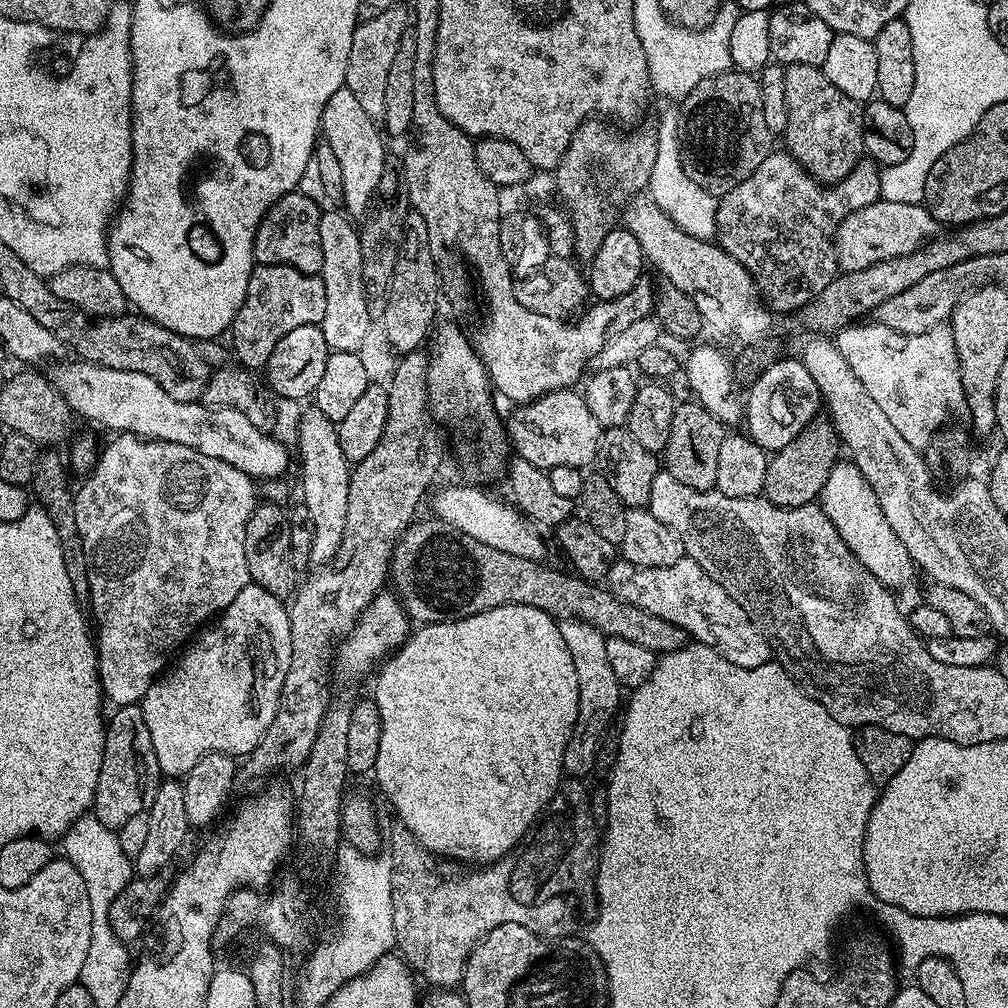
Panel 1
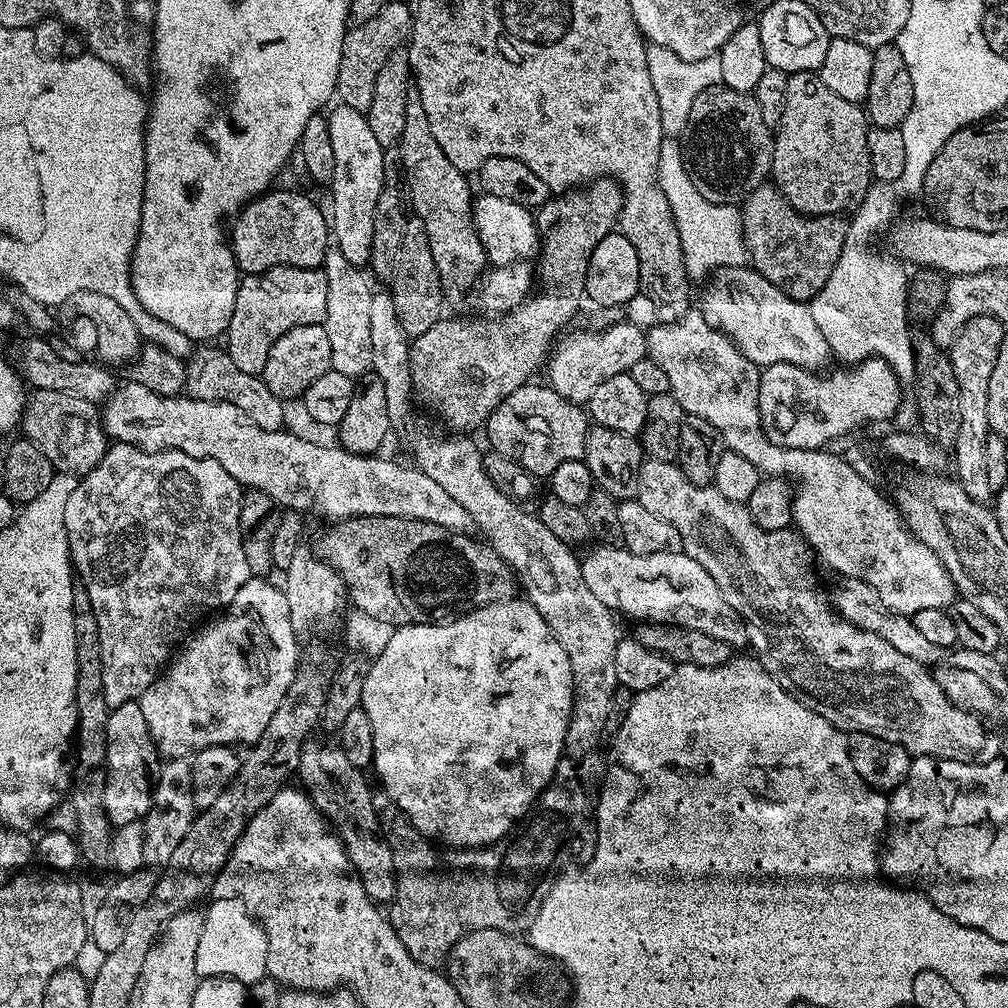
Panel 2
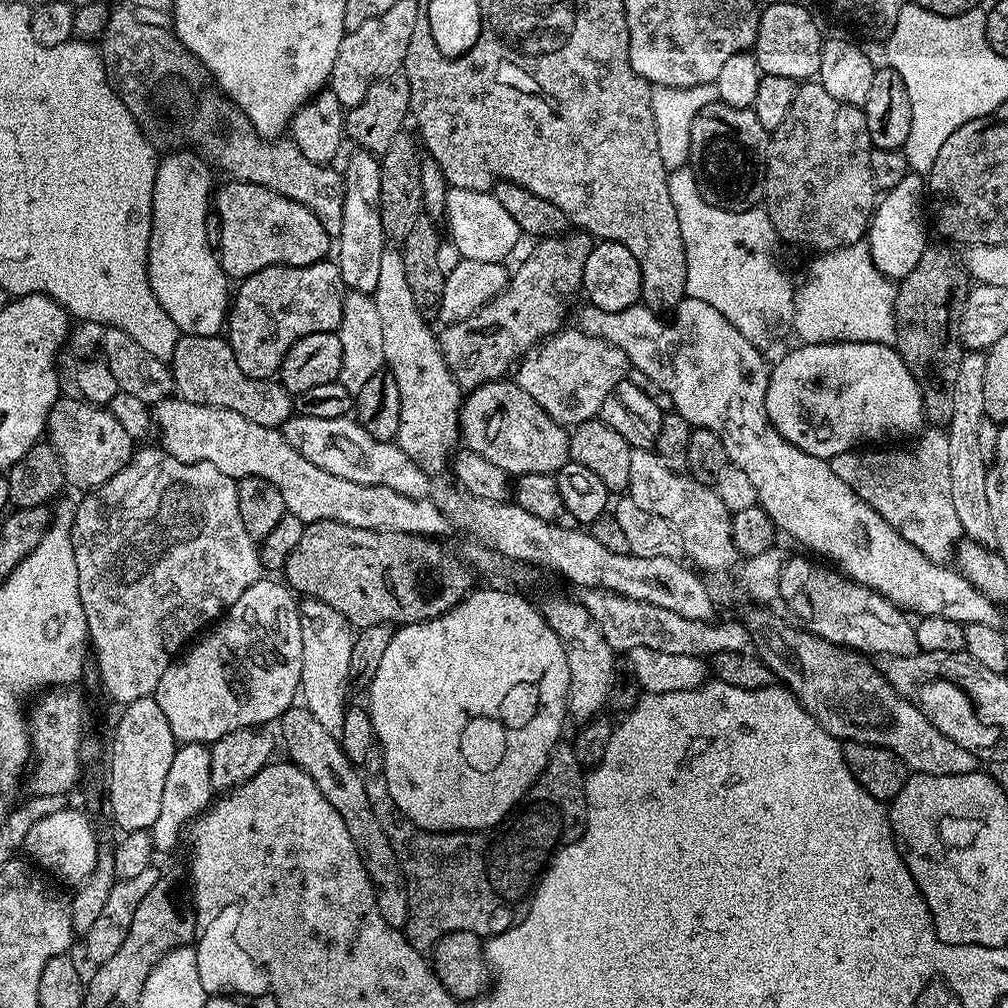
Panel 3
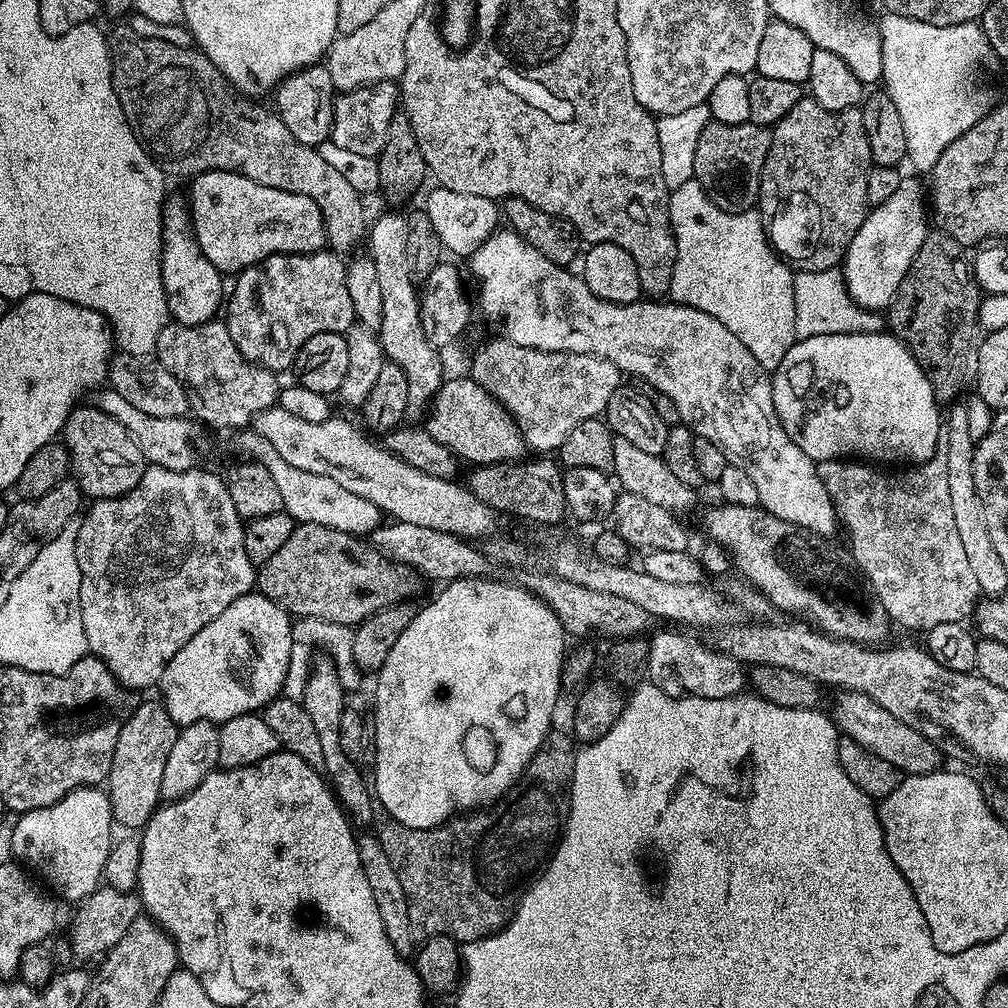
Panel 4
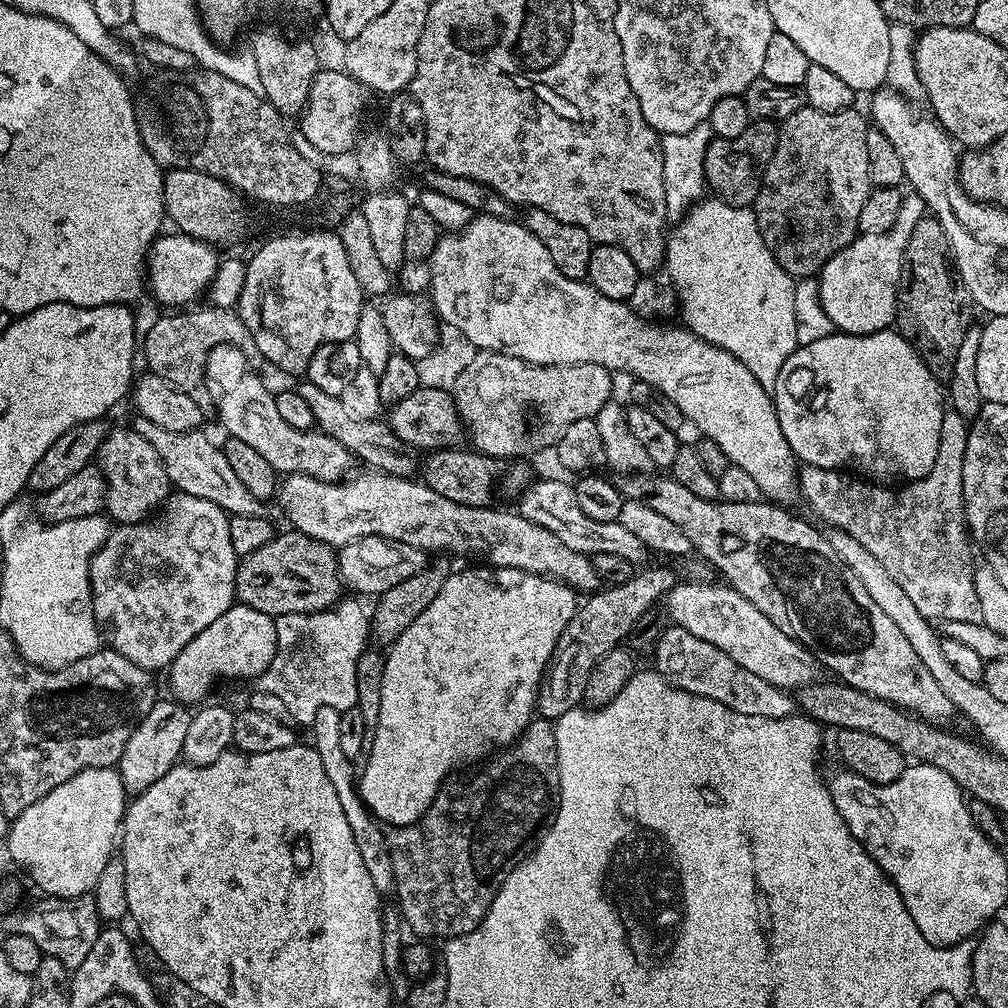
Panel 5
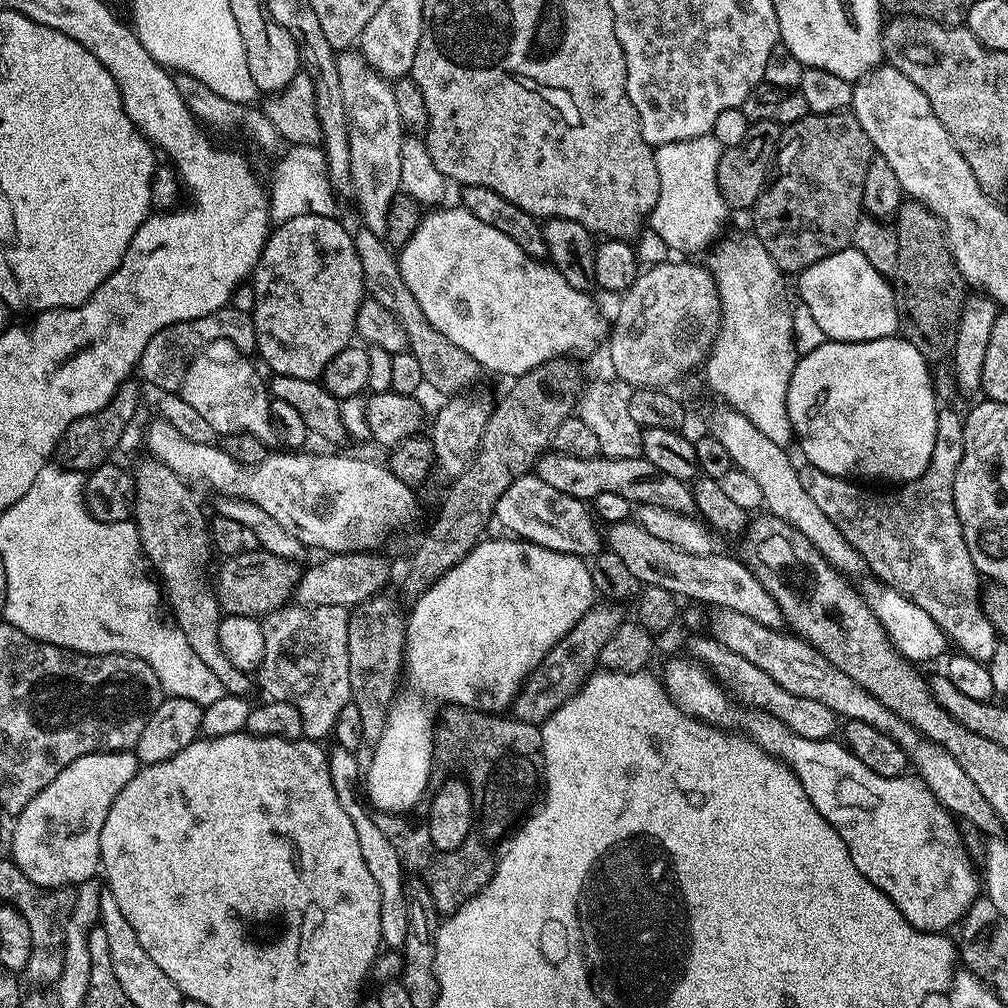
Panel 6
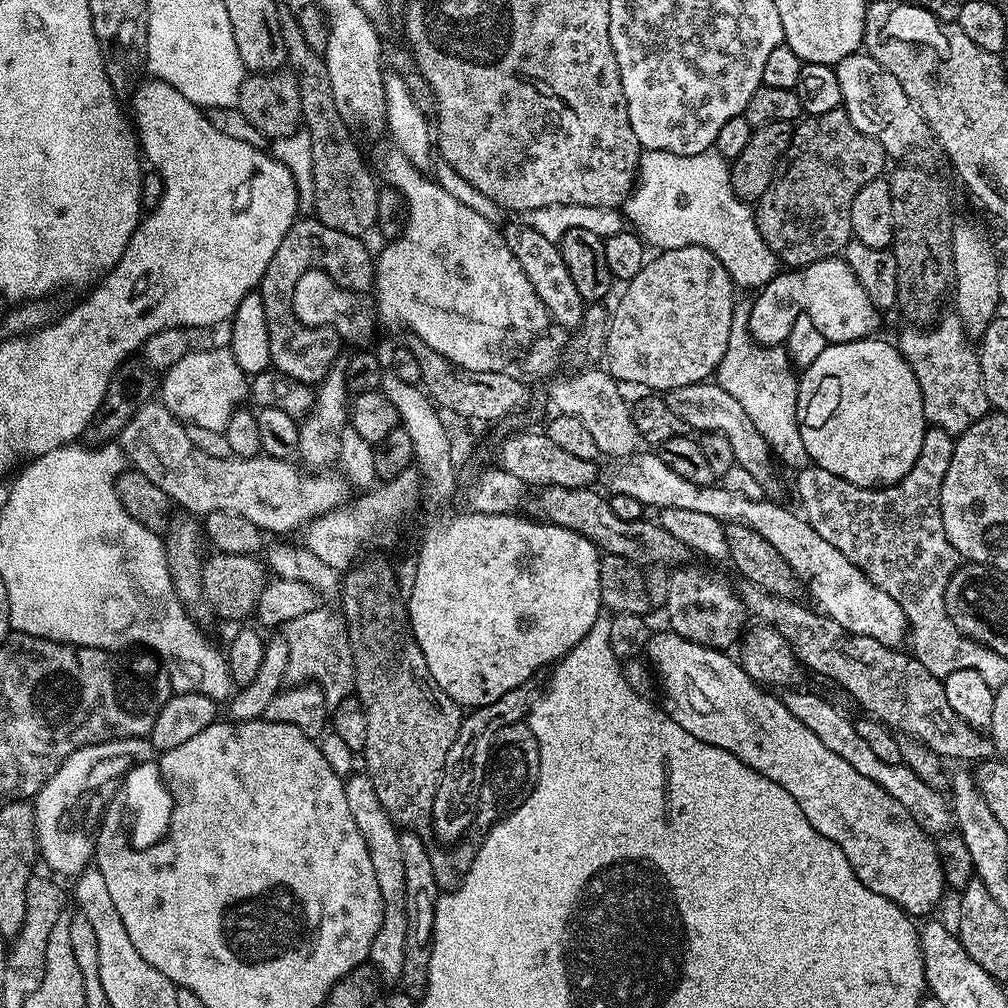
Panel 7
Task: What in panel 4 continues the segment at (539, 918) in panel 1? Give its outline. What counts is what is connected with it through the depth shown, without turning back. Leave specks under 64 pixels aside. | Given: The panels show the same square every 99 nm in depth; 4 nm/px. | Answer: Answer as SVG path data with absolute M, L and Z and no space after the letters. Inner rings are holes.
M549 731L548 737L538 746L538 750L530 758L528 765L524 767L523 776L504 793L501 799L491 805L492 813L488 813L488 810L472 810L467 814L457 814L452 819L445 820L437 828L411 828L398 822L392 816L381 815L380 825L378 825L378 820L375 825L377 828L374 828L374 835L380 841L382 850L386 850L394 870L398 870L402 890L406 890L406 906L410 906L410 930L417 941L423 942L430 936L449 936L451 940L457 942L481 940L484 936L491 936L493 932L499 932L511 920L513 912L516 911L516 905L520 903L522 889L547 865L552 853L556 850L556 845L560 842L564 826L568 823L568 794L572 786L572 771L578 748L573 737L567 731L564 731L565 733L556 731Z

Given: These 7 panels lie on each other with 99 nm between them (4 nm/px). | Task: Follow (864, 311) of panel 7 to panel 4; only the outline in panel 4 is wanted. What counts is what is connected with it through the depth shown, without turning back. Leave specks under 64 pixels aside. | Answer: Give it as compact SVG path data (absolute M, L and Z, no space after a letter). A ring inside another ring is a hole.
M912 176L901 177L889 198L869 211L845 252L842 261L845 288L852 300L865 310L880 312L892 303L898 286L930 231L925 220L928 218L926 188L919 177Z

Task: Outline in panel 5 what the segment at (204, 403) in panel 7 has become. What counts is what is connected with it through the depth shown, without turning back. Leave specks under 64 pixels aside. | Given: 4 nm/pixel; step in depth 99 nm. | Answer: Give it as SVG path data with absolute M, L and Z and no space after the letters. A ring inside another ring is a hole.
M217 344L208 355L208 361L204 367L206 388L213 401L220 400L220 424L225 428L225 433L242 442L247 442L253 450L258 450L258 454L262 454L262 458L266 458L266 462L270 462L270 466L274 466L277 474L313 476L319 480L333 482L345 479L353 471L353 469L351 470L352 463L354 463L352 452L342 442L336 441L335 438L322 431L294 430L294 426L288 425L278 415L278 406L273 389L268 389L254 373L244 369L244 367L249 367L249 364L250 362L244 357L240 348L235 348L233 344Z

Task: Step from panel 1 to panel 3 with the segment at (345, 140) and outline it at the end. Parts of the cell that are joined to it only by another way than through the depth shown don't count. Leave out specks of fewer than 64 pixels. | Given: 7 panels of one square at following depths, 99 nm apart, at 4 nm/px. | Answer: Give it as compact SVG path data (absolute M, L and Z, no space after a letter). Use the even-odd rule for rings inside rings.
M356 150L356 153L348 160L348 165L342 168L342 175L344 177L344 201L342 202L342 230L340 231L338 239L334 244L334 262L338 266L338 270L342 274L342 282L345 289L353 292L367 292L369 294L375 293L378 286L378 273L382 267L382 254L386 247L386 237L382 230L382 218L380 217L380 161L373 153L365 152L363 150Z

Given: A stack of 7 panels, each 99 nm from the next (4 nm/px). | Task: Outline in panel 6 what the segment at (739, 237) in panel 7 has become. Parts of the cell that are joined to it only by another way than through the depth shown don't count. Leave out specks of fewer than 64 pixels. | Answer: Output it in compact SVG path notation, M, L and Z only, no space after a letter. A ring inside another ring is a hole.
M710 134L682 142L661 144L655 149L660 197L648 216L647 223L673 253L703 253L711 249L725 231L724 219L730 215L730 209L718 190L718 162L724 149L718 138Z

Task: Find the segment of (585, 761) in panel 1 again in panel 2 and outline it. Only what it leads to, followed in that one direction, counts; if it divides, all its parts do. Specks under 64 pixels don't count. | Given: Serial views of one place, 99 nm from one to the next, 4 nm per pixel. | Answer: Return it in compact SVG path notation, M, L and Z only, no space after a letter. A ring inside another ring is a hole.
M373 291L370 302L371 371L376 372L378 378L382 378L382 386L386 386L386 410L390 414L392 428L400 431L401 438L412 451L411 463L420 468L422 474L434 478L434 482L438 482L438 486L442 486L442 490L446 490L462 506L466 506L475 527L484 531L483 539L512 567L523 595L536 607L538 614L542 614L554 638L562 642L574 674L572 713L564 739L564 756L579 762L601 747L602 726L606 726L618 687L614 674L614 650L618 650L622 632L616 625L617 617L613 609L602 606L602 602L598 602L598 598L594 598L594 593L586 587L580 569L581 559L572 553L575 552L573 545L562 542L558 534L542 526L539 515L523 512L520 509L523 507L508 492L494 486L484 469L481 449L476 449L471 435L443 436L427 428L416 417L412 409L414 393L408 361L410 338L402 330L390 292L381 291Z

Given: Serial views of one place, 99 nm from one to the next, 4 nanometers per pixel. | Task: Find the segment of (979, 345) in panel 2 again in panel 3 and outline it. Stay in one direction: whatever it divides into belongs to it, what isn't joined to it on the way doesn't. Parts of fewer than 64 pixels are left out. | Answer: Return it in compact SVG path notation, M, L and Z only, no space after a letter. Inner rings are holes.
M968 350L960 357L958 378L954 382L954 414L950 414L950 422L946 426L950 442L950 498L954 498L954 514L958 514L961 533L969 541L985 546L995 545L994 518L990 518L990 505L986 502L986 474L988 464L978 447L978 426L986 419L984 414L984 387L986 386L987 355L980 350Z

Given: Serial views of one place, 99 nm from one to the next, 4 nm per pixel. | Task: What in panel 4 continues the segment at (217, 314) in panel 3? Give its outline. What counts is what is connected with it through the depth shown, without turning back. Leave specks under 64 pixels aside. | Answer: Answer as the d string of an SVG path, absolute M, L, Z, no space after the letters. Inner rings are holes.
M169 199L164 206L164 245L162 246L162 286L166 290L166 302L171 319L177 324L188 326L198 326L205 324L207 320L213 319L216 312L221 311L226 300L225 277L206 259L200 252L200 247L192 234L192 221L190 219L190 209L183 199Z

